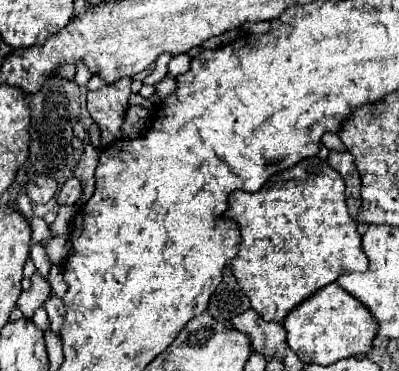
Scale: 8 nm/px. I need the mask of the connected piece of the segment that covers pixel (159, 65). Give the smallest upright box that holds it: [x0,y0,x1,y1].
[142,54,170,84]

